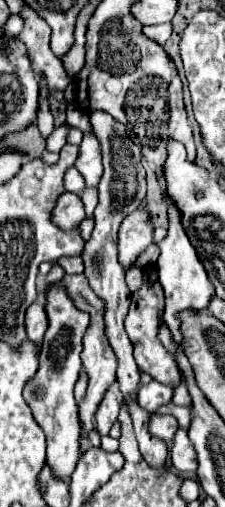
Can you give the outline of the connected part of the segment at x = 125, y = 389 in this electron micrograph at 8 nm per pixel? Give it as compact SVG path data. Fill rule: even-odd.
M93 111L89 115L89 119L93 125L95 137L101 143L105 171L103 171L103 177L99 181L99 205L95 209L95 229L91 233L91 239L85 243L81 259L85 265L85 277L89 281L89 287L95 291L97 297L101 297L105 301L105 335L107 335L107 341L113 347L117 363L119 363L117 365L117 383L119 383L119 389L125 397L125 405L127 405L127 411L129 411L131 421L133 421L133 429L135 429L135 437L139 441L141 455L145 457L145 461L149 465L163 467L167 463L165 441L161 441L149 433L151 413L141 409L135 401L137 389L139 389L139 369L133 361L133 345L131 345L131 341L123 329L123 319L125 319L125 313L127 313L131 299L129 299L129 289L125 285L125 267L117 259L119 225L131 211L135 211L141 205L141 201L145 199L145 191L147 191L145 169L141 165L141 149L133 141L129 141L125 127L119 125L117 121L113 121L113 117L109 117L107 113Z

